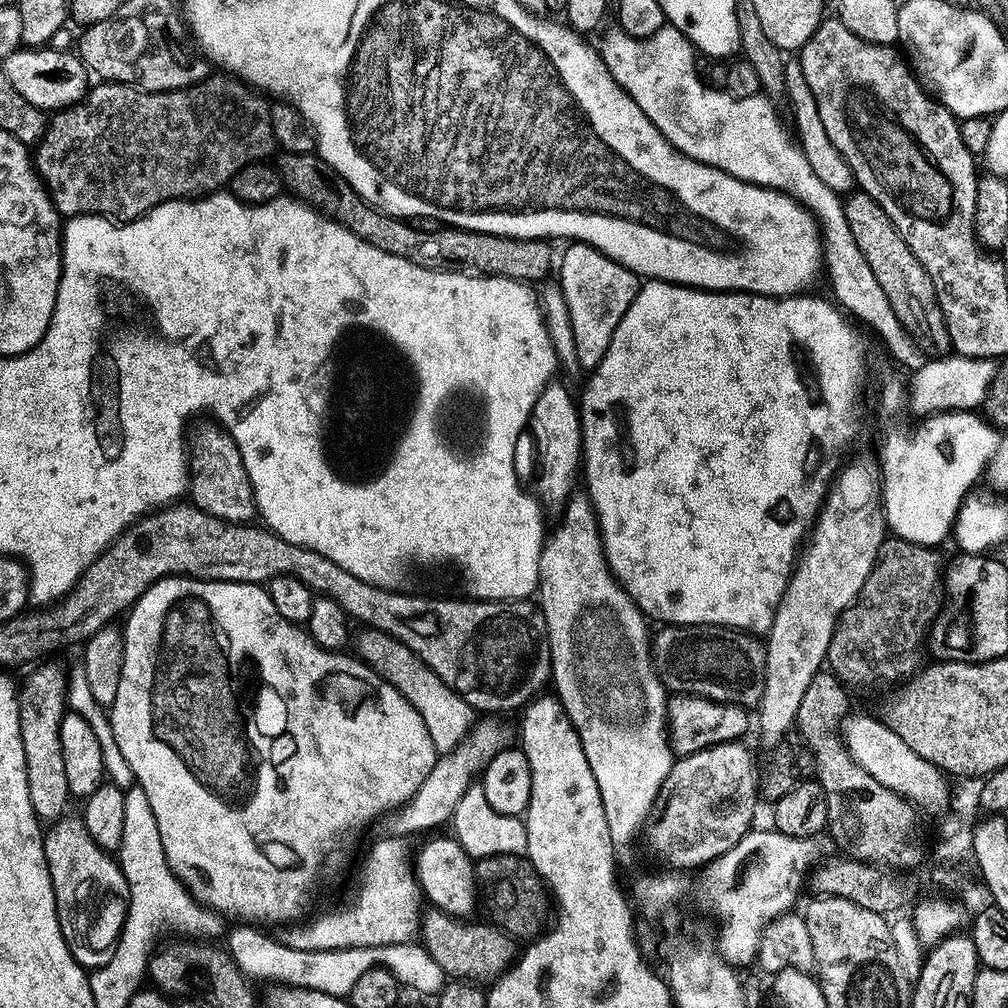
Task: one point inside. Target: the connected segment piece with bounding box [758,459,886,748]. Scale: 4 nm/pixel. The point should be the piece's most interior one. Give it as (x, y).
(843, 543)

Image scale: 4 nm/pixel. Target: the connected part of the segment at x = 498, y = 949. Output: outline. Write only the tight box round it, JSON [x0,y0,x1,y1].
[419,907,518,986]

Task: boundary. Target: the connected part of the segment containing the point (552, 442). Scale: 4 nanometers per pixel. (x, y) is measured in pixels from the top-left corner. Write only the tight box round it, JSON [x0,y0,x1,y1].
[529,380,583,512]

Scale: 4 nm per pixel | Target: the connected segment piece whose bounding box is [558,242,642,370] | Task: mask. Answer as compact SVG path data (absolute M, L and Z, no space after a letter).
M572 242L565 248L568 249L564 257L558 260L558 283L569 311L578 362L581 369L591 370L602 362L610 346L610 338L618 322L622 322L626 310L630 310L630 302L634 302L642 280L629 268L602 254L597 248L591 248L589 244Z

